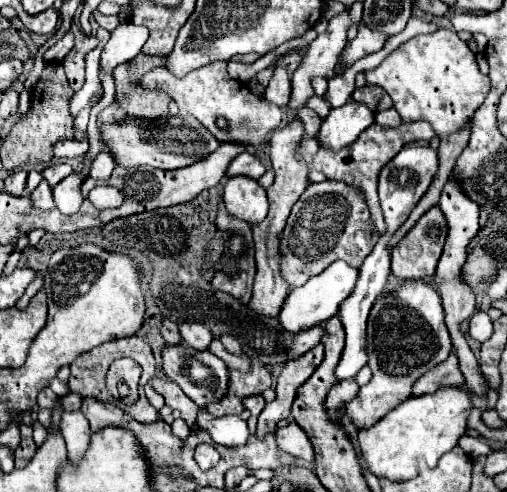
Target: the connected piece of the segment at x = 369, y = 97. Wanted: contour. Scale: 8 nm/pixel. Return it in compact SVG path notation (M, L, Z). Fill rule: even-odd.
M364 86L364 88L356 90L356 92L352 94L352 98L354 98L354 102L366 104L374 114L392 108L390 96L388 96L384 90L380 90L378 86Z

